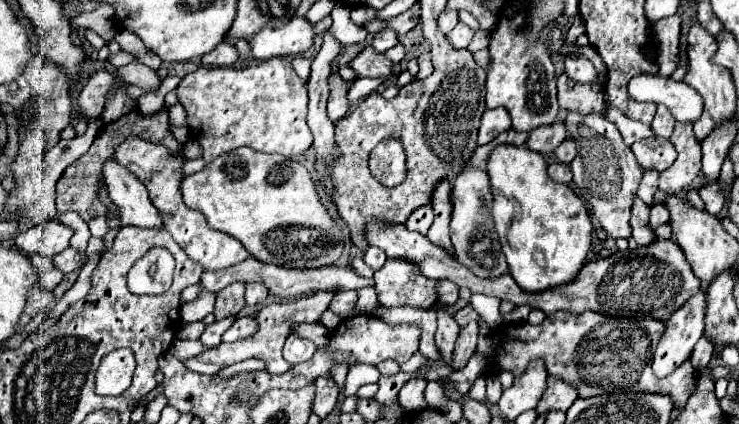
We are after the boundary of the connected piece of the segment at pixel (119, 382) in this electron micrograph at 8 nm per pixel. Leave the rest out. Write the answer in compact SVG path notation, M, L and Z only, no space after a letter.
M127 348L105 354L95 374L95 392L101 396L119 396L129 388L135 367L134 354Z

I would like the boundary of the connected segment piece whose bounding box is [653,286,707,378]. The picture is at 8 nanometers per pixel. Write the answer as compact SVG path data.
M707 286L699 294L691 296L675 314L667 320L667 330L659 340L653 356L653 372L663 378L671 374L679 362L691 356L693 346L703 336L703 314L707 306Z

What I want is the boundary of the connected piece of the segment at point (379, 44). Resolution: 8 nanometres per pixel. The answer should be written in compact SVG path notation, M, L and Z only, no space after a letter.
M383 28L381 32L377 32L375 36L373 36L373 48L377 50L377 52L385 52L385 50L389 50L389 48L393 48L395 44L397 44L399 40L397 40L397 32L395 30L391 30L391 28Z

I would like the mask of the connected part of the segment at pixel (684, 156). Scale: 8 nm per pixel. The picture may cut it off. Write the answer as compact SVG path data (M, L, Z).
M677 122L675 132L671 136L671 144L677 150L677 160L659 176L659 190L667 194L681 194L685 188L701 173L701 158L699 158L699 142L693 134L691 124Z

